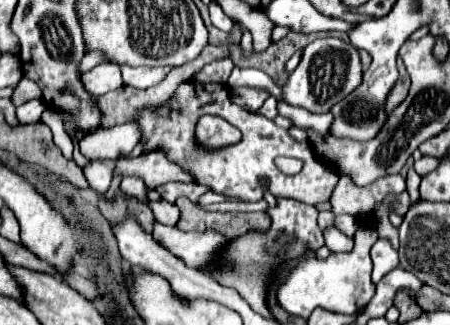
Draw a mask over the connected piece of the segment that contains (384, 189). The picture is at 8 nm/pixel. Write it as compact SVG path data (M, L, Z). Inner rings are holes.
M387 175L379 177L379 181L373 181L367 187L359 187L351 181L351 177L341 177L333 197L333 213L349 213L353 215L359 223L365 219L371 219L379 203L385 199L387 193L401 193L405 189L405 179L401 175Z

